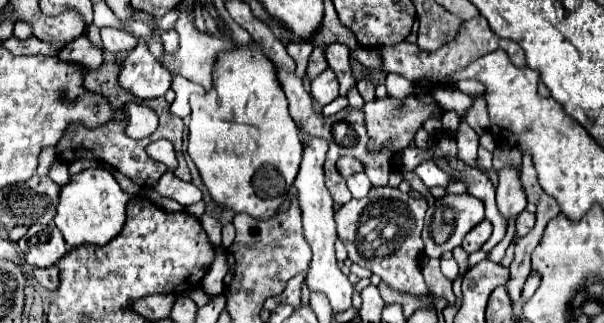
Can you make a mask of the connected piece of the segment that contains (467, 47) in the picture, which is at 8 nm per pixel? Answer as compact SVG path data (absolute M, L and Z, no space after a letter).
M477 16L477 18L471 18L463 24L463 28L459 30L459 36L449 42L447 46L435 50L435 52L421 52L417 48L417 44L409 44L409 42L399 42L395 46L387 46L387 48L381 48L381 56L383 56L383 70L385 72L397 72L401 76L405 76L407 80L415 82L415 80L421 80L421 78L431 78L435 84L447 84L447 78L451 72L455 70L461 70L465 68L469 62L493 52L493 50L505 50L509 56L511 56L511 62L517 64L517 66L525 66L525 54L523 54L523 48L513 42L513 40L505 40L505 38L499 38L495 36L495 32L491 32L487 20L483 16Z

